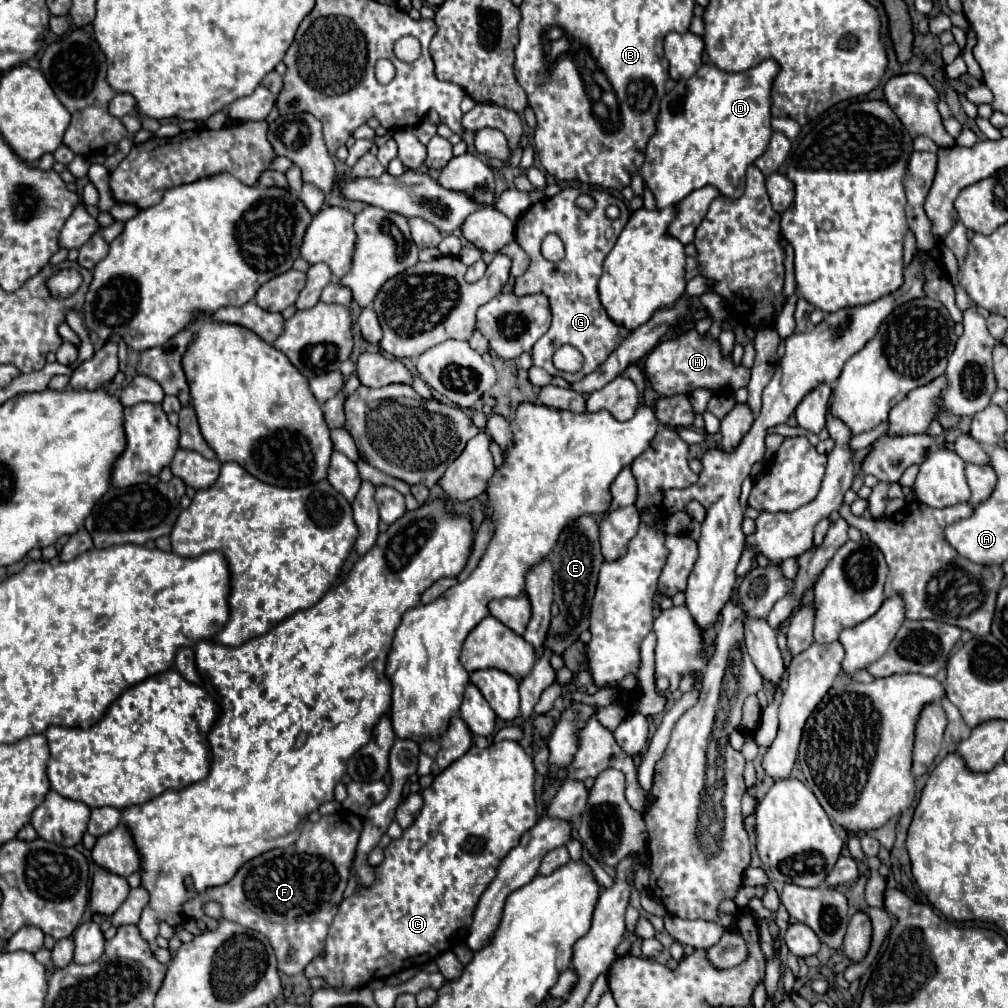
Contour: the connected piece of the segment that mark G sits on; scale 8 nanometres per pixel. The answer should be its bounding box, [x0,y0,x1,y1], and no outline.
[514,186,630,382]

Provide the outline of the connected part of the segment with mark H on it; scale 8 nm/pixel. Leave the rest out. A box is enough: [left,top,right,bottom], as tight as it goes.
[644,330,750,396]

